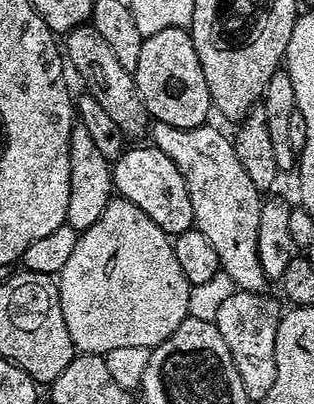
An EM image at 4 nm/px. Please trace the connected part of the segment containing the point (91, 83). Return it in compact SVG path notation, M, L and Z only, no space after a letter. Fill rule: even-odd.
M82 25L68 32L63 39L63 55L68 66L73 67L81 74L85 82L84 90L111 117L111 121L121 130L126 140L137 141L141 134L148 132L151 127L151 116L149 110L143 105L143 101L137 92L137 83L133 79L133 73L123 69L115 58L115 52L109 48L107 41L91 25Z

